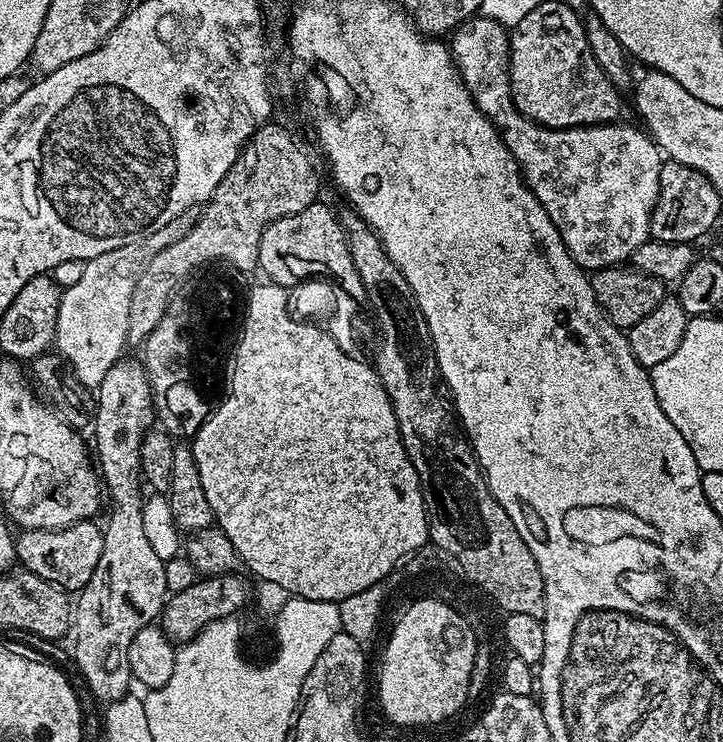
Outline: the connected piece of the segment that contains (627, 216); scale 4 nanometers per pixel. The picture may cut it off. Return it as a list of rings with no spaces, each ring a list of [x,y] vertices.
[[[473,18],[455,29],[451,37],[452,58],[464,85],[472,95],[472,101],[478,106],[478,110],[482,110],[482,114],[491,118],[493,124],[500,129],[500,136],[508,147],[509,156],[516,160],[534,198],[542,202],[546,214],[550,214],[550,218],[556,223],[558,234],[562,234],[562,242],[566,242],[574,262],[578,262],[585,270],[623,265],[635,254],[638,246],[645,244],[652,235],[652,211],[660,196],[662,163],[662,153],[657,148],[656,141],[639,127],[619,128],[621,125],[616,122],[579,128],[544,128],[541,124],[529,120],[518,111],[512,98],[508,83],[509,52],[496,48],[496,44],[492,44],[492,38],[488,42],[488,34],[505,31],[504,25],[498,22]]]

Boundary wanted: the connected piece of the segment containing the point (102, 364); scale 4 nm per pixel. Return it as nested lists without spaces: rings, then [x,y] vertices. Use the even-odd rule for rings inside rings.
[[[195,211],[183,212],[174,218],[174,222],[162,226],[162,230],[150,234],[145,240],[118,246],[114,250],[106,250],[106,254],[98,254],[92,260],[85,260],[83,277],[74,286],[63,289],[54,348],[85,389],[99,389],[102,378],[106,378],[106,370],[110,370],[110,366],[125,355],[124,343],[130,340],[130,304],[144,269],[158,253],[170,246],[170,242],[189,232],[196,217]]]

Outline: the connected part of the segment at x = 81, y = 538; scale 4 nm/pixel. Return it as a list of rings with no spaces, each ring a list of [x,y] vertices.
[[[95,519],[79,520],[77,524],[65,528],[29,528],[21,531],[15,537],[16,559],[27,571],[38,574],[38,578],[64,589],[69,594],[79,594],[86,582],[90,582],[90,574],[94,574],[98,558],[102,558],[104,529],[96,523]]]

